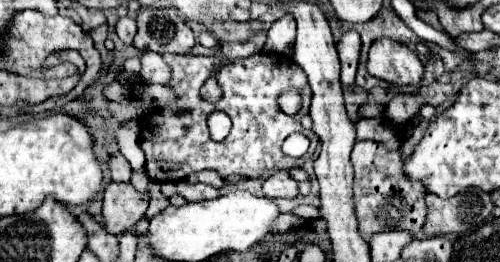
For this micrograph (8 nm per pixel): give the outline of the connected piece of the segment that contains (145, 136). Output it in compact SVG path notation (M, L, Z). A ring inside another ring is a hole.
M260 52L242 60L234 60L218 72L216 78L218 86L222 88L222 98L212 104L210 110L224 110L232 120L232 130L222 142L214 142L210 138L206 126L206 104L210 102L200 96L200 88L208 80L212 66L218 64L218 56L208 58L164 54L162 58L172 68L172 80L168 86L176 92L178 102L166 108L152 108L144 118L140 118L140 148L146 154L146 172L152 180L178 182L200 170L216 170L222 178L232 174L260 178L272 170L292 170L312 158L318 138L312 130L304 130L300 124L300 118L308 114L312 92L304 72L288 56ZM290 88L296 88L300 96L304 96L304 106L296 112L296 116L286 116L278 106L280 94ZM180 110L186 110L186 114L180 114ZM292 132L302 132L310 140L310 150L304 158L290 158L282 152L282 142Z

